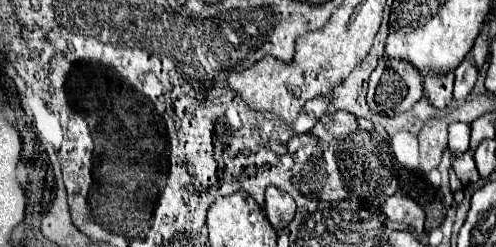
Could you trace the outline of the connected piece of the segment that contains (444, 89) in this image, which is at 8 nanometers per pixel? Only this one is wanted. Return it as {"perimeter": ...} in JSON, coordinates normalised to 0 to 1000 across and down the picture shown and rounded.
{"perimeter":[[[913,287],[905,296],[893,296],[893,304],[853,304],[853,344],[857,344],[857,377],[861,377],[861,401],[885,433],[885,441],[897,441],[897,425],[913,401]]]}

